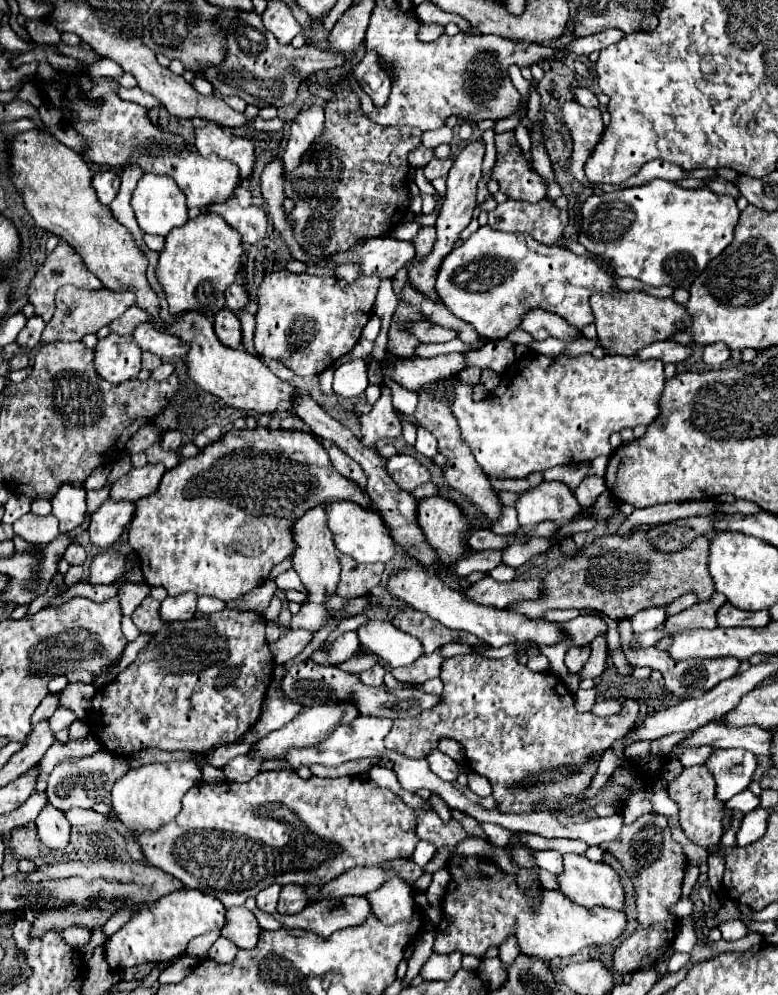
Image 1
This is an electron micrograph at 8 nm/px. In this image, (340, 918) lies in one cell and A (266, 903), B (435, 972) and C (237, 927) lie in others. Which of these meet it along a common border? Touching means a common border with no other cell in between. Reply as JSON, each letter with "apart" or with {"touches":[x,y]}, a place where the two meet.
{"A":{"touches":[265,911]},"B":"apart","C":{"touches":[257,920]}}

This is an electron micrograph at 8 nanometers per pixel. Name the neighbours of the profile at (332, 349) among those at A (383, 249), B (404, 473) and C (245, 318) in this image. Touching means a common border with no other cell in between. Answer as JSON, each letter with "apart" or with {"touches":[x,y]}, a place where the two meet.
{"A":{"touches":[372,274]},"B":"apart","C":{"touches":[253,335]}}

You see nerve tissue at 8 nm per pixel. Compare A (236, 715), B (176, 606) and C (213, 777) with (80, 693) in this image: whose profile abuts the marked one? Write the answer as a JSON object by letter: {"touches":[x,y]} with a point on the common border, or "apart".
{"A":{"touches":[89,704]},"B":"apart","C":"apart"}

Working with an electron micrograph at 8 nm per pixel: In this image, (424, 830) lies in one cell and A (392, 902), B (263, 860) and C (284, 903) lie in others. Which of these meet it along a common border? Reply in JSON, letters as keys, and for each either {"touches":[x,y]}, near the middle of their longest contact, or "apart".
{"A":"apart","B":{"touches":[417,825]},"C":"apart"}

